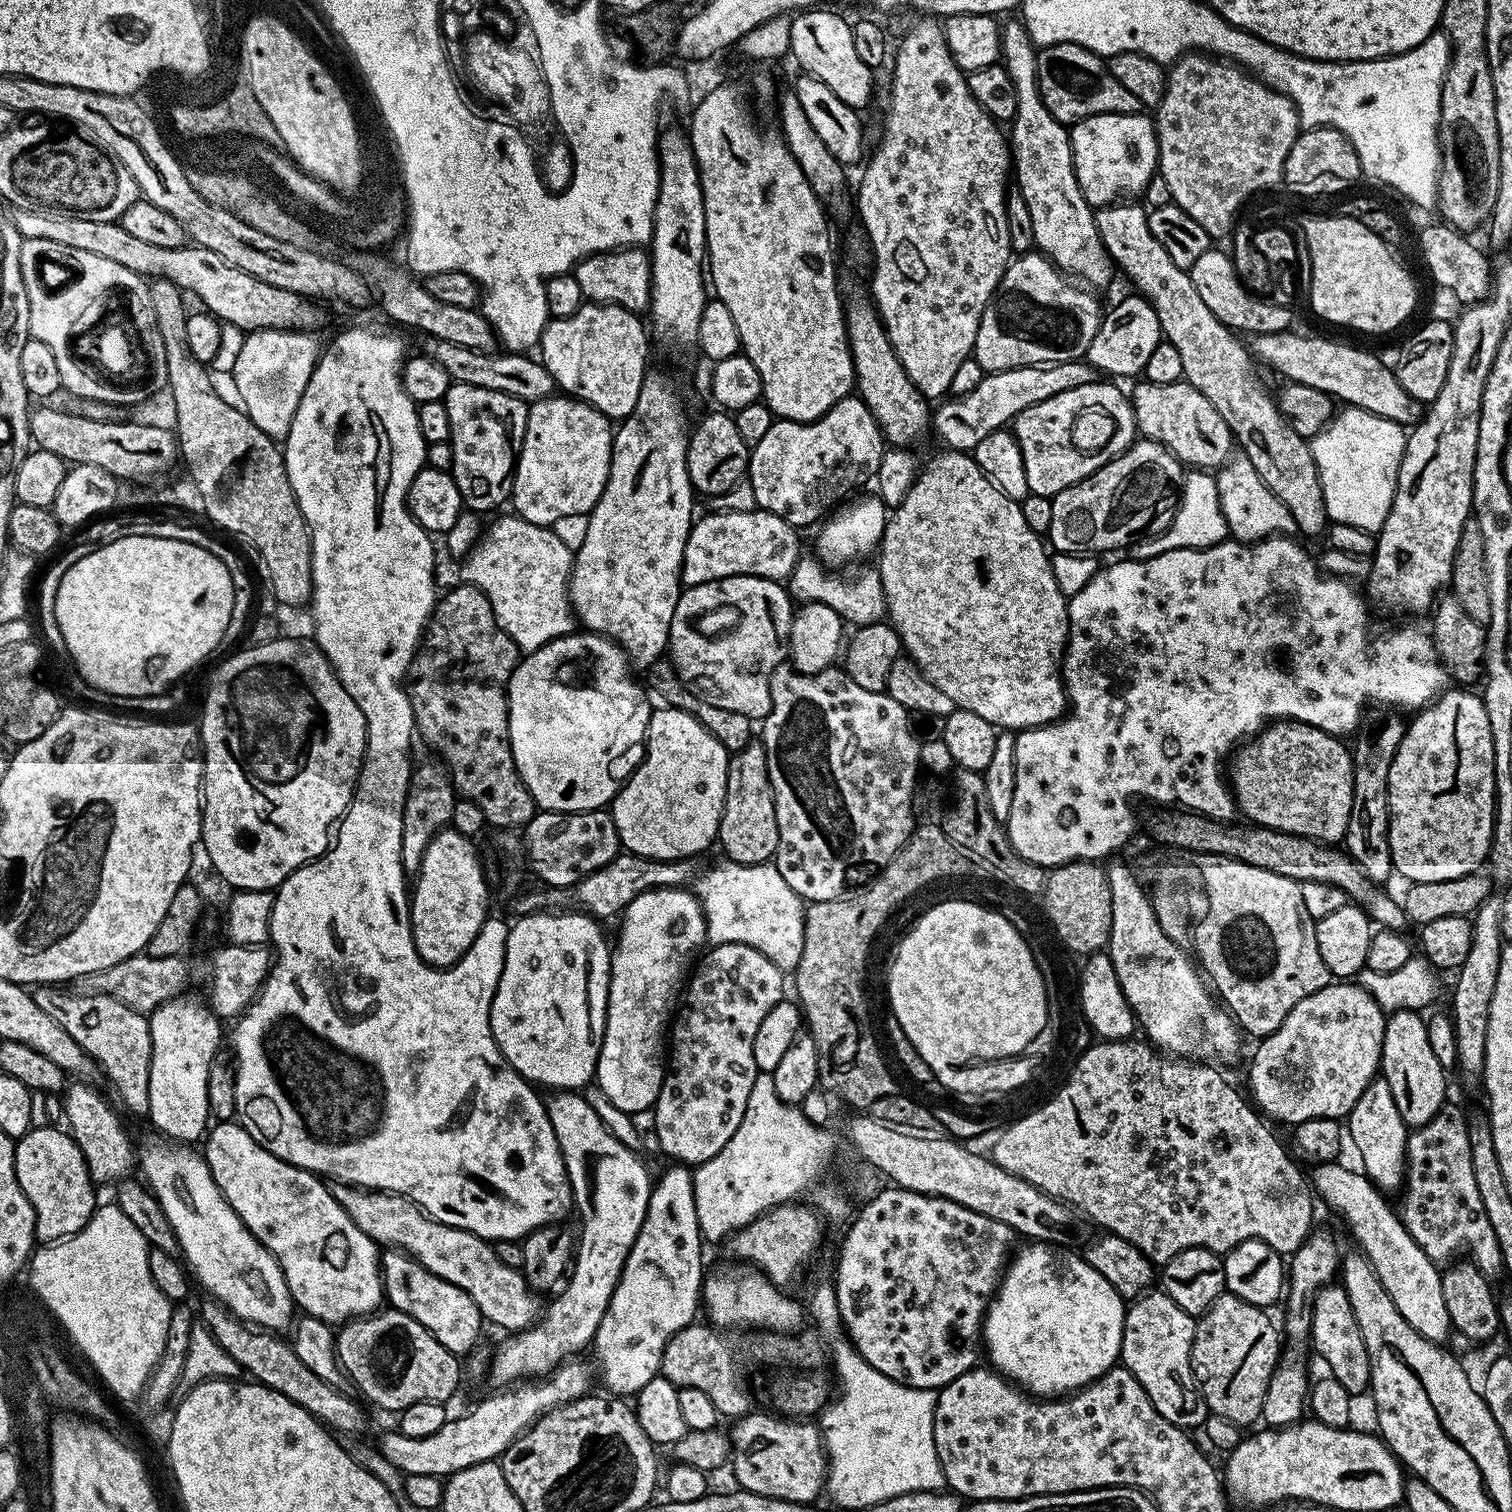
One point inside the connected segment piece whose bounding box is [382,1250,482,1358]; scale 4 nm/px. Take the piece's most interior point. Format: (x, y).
(449, 1313)

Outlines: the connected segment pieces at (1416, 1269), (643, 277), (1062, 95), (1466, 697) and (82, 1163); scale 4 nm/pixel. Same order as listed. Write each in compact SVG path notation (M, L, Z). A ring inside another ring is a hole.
M1320 1162L1310 1172L1310 1184L1315 1195L1320 1196L1348 1223L1348 1230L1356 1239L1355 1247L1374 1266L1382 1290L1390 1294L1398 1314L1418 1330L1427 1340L1444 1342L1453 1331L1450 1314L1446 1314L1446 1302L1442 1299L1442 1272L1438 1265L1414 1242L1397 1209L1387 1204L1385 1193L1373 1191L1374 1185L1363 1171L1347 1168L1341 1162Z
M643 247L614 248L611 252L596 252L592 256L583 256L576 263L574 275L578 286L582 286L585 301L594 304L617 304L626 310L640 314L652 303L652 258Z
M1051 44L1039 49L1036 54L1036 74L1040 97L1058 118L1058 122L1065 126L1077 124L1088 116L1098 114L1130 114L1140 112L1141 104L1114 74L1110 74L1105 57L1097 56L1089 48L1083 48L1077 44Z
M1449 687L1440 693L1435 701L1417 711L1416 716L1404 729L1404 737L1398 746L1398 754L1394 754L1394 762L1390 766L1390 782L1388 783L1388 837L1390 838L1390 854L1392 866L1397 873L1405 876L1405 881L1446 882L1450 878L1462 878L1473 875L1476 868L1485 863L1492 841L1492 823L1494 822L1494 738L1490 738L1490 718L1486 718L1486 706L1479 695L1467 692L1464 688Z
M49 1126L47 1128L32 1128L25 1136L19 1137L15 1141L15 1146L18 1186L22 1186L22 1190L36 1215L37 1241L59 1242L78 1234L78 1230L82 1230L82 1226L86 1226L86 1222L96 1211L98 1199L96 1200L95 1190L97 1191L97 1189L94 1187L93 1178L88 1173L88 1163L80 1147L76 1145L76 1140L63 1127Z

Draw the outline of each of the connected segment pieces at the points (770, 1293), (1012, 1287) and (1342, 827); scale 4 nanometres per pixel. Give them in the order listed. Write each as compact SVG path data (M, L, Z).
M744 1266L734 1272L716 1272L707 1277L702 1285L702 1304L708 1307L707 1319L721 1329L748 1328L747 1330L771 1330L785 1334L795 1333L796 1327L805 1322L806 1312L796 1300L783 1296L759 1268Z
M1028 1242L1025 1245L1025 1248L1017 1256L1015 1253L1011 1257L1010 1263L1007 1265L997 1287L996 1295L988 1303L988 1311L984 1313L982 1325L982 1344L986 1349L986 1356L988 1352L989 1361L987 1360L987 1363L995 1371L1011 1380L1013 1384L1037 1398L1060 1398L1065 1394L1075 1392L1078 1388L1084 1388L1087 1384L1092 1384L1099 1376L1106 1374L1111 1368L1117 1367L1120 1360L1122 1334L1124 1333L1126 1301L1124 1297L1118 1294L1118 1290L1114 1290L1114 1286L1110 1286L1110 1282L1106 1282L1106 1278L1102 1278L1102 1274L1098 1274L1098 1270L1094 1270L1094 1266L1090 1266L1085 1262L1083 1255L1076 1253L1075 1256L1074 1253L1064 1252L1068 1250L1061 1250L1059 1247L1047 1242Z
M1277 720L1235 749L1230 787L1239 815L1262 828L1273 828L1286 834L1319 840L1321 844L1341 843L1350 822L1350 806L1354 798L1352 754L1339 736L1318 730L1297 720Z

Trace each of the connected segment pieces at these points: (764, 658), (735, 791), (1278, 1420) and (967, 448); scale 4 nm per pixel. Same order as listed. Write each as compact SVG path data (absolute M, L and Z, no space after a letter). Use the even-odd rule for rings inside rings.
M731 576L685 587L678 598L668 635L670 654L676 658L675 667L699 689L704 699L714 702L714 706L734 710L734 714L746 714L746 718L754 722L763 721L772 705L772 675L790 656L788 640L793 611L794 604L785 585L760 576Z
M751 742L742 750L731 753L728 758L726 770L726 798L720 819L719 847L724 847L724 852L729 861L734 864L767 864L776 855L778 846L778 818L774 810L774 794L770 786L770 774L766 766L766 750L763 743Z
M1317 1227L1315 1230L1308 1233L1308 1239L1305 1240L1304 1245L1297 1252L1291 1253L1290 1256L1290 1277L1287 1279L1286 1286L1286 1301L1288 1300L1288 1309L1284 1312L1284 1328L1282 1324L1282 1336L1286 1343L1283 1345L1280 1358L1276 1362L1276 1369L1274 1374L1270 1378L1270 1386L1266 1386L1266 1398L1262 1398L1262 1410L1260 1411L1260 1420L1263 1423L1268 1423L1265 1425L1271 1426L1273 1429L1287 1428L1288 1425L1297 1423L1305 1415L1306 1405L1309 1403L1309 1387L1310 1387L1310 1377L1308 1378L1308 1352L1310 1356L1310 1341L1312 1339L1312 1302L1315 1300L1316 1295L1322 1291L1322 1289L1329 1287L1337 1279L1338 1273L1340 1271L1340 1261L1342 1259L1342 1251L1336 1245L1336 1236L1332 1232L1327 1232L1326 1229Z
M1084 360L989 372L978 386L974 386L974 390L963 393L959 398L945 399L937 412L935 409L930 424L934 432L936 428L937 434L948 443L945 445L951 451L971 453L982 438L1011 425L1022 410L1038 402L1046 402L1046 398L1054 398L1054 394L1062 394L1062 390L1074 390L1074 386L1093 383L1097 376L1096 369Z

